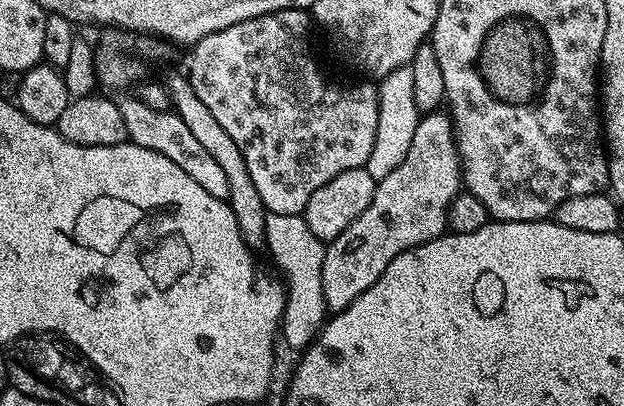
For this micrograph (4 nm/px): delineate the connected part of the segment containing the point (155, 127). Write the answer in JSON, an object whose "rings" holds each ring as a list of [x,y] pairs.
{"rings":[[[134,98],[120,101],[119,107],[126,126],[126,134],[132,143],[171,158],[171,162],[175,162],[175,166],[179,166],[179,170],[187,170],[187,174],[191,174],[191,178],[195,178],[195,182],[199,182],[199,186],[203,186],[203,190],[207,190],[207,194],[211,194],[211,198],[228,200],[227,178],[223,175],[219,162],[215,162],[215,158],[211,158],[211,154],[207,154],[207,150],[203,150],[203,146],[197,141],[195,134],[191,134],[191,130],[187,130],[187,126],[183,126],[183,118],[179,118],[176,112],[151,110],[143,102]]]}

